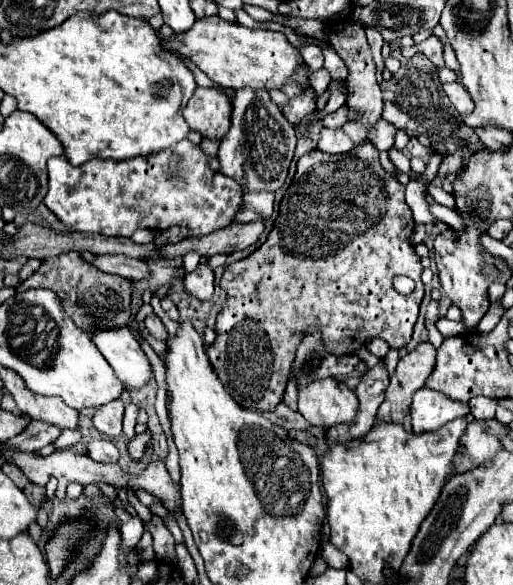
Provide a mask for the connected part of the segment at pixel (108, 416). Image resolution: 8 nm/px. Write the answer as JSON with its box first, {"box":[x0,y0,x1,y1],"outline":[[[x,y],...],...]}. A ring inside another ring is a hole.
{"box":[94,399,124,435],"outline":[[[114,399],[112,403],[98,407],[94,413],[94,427],[106,435],[120,435],[122,433],[122,419],[124,419],[124,403]]]}

